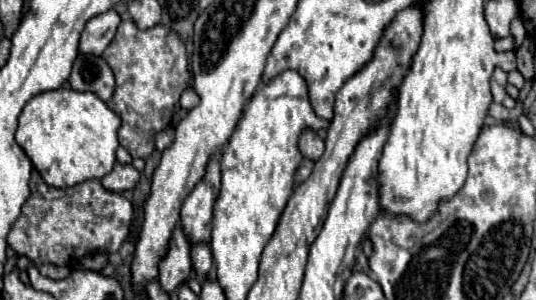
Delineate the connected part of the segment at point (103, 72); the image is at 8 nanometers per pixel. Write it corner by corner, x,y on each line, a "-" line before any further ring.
81,53
73,63
69,85
77,91
97,93
103,101
109,101
115,89
115,77
103,57

